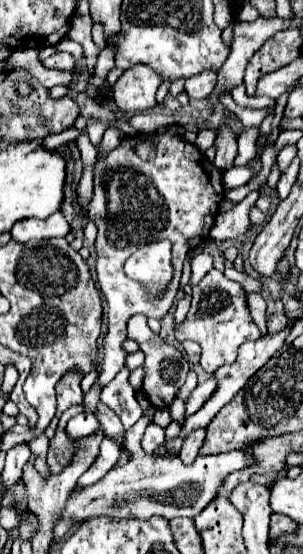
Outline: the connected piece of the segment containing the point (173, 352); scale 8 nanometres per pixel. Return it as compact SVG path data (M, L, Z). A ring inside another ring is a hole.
M134 315L134 319L130 319L128 323L128 339L134 339L140 345L140 351L146 355L144 361L144 379L142 379L142 391L146 395L146 399L158 407L158 409L166 409L172 405L172 401L176 399L178 389L184 385L184 379L188 375L188 359L184 357L184 353L180 353L176 347L164 343L160 339L160 335L152 333L152 329L146 323L148 319L144 315Z

